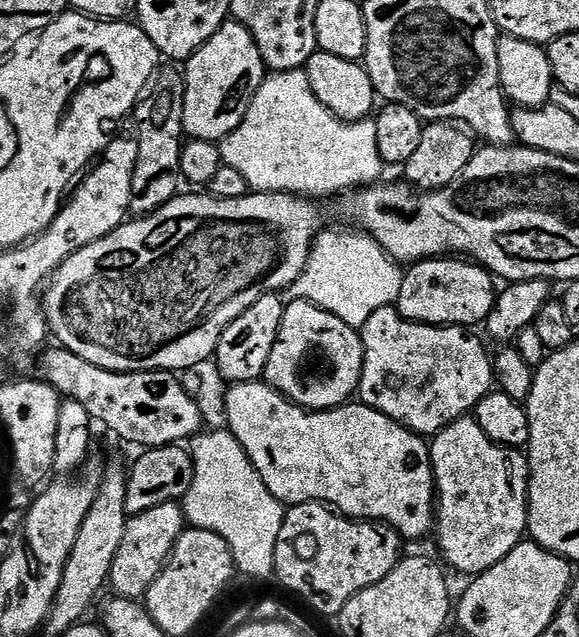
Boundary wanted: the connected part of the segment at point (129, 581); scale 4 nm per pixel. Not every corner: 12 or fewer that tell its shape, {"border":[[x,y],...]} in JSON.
{"border":[[179,503],[129,516],[107,587],[143,601],[185,527]]}

